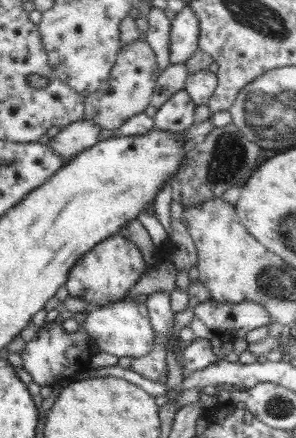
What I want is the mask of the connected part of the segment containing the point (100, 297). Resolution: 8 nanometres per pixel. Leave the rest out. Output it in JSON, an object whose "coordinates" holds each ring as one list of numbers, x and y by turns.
{"coordinates":[[113,235,96,244,96,247,76,261,65,282,66,288,70,297,85,300,91,307,103,307,127,298,130,288,138,283,146,268,146,262,138,248,121,235]]}

